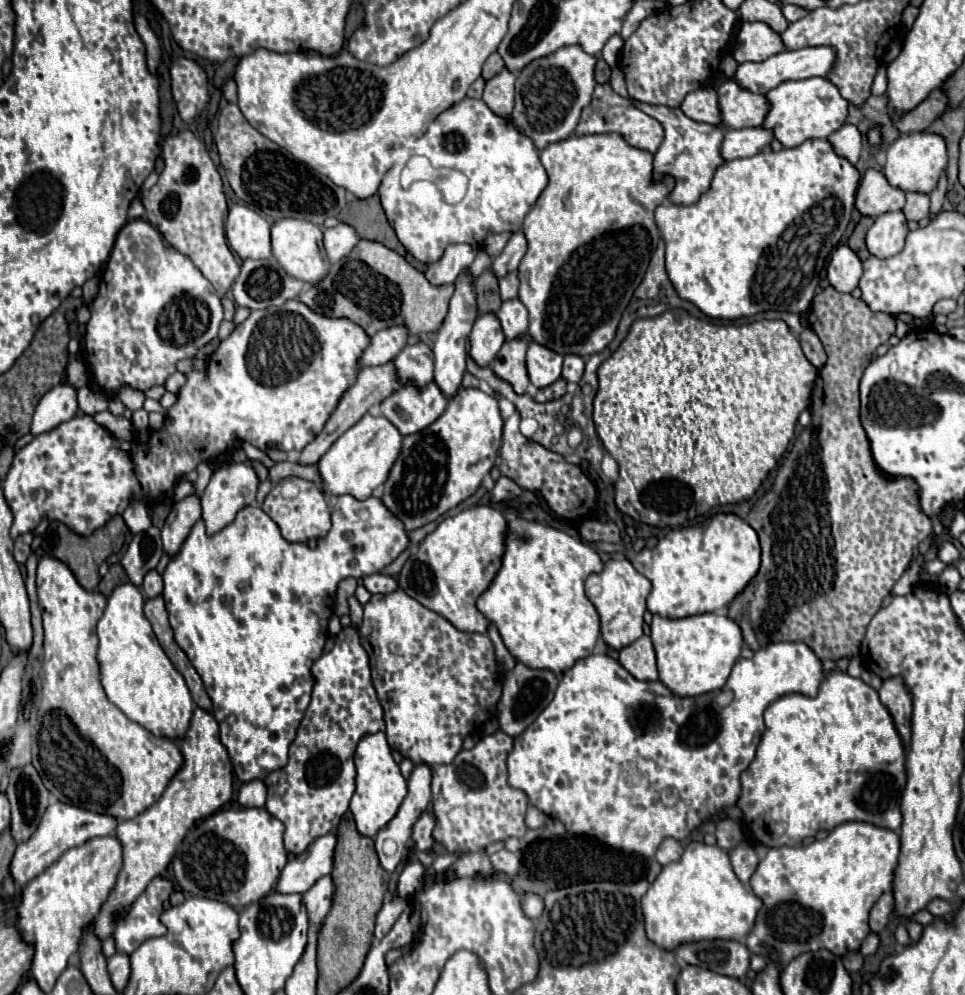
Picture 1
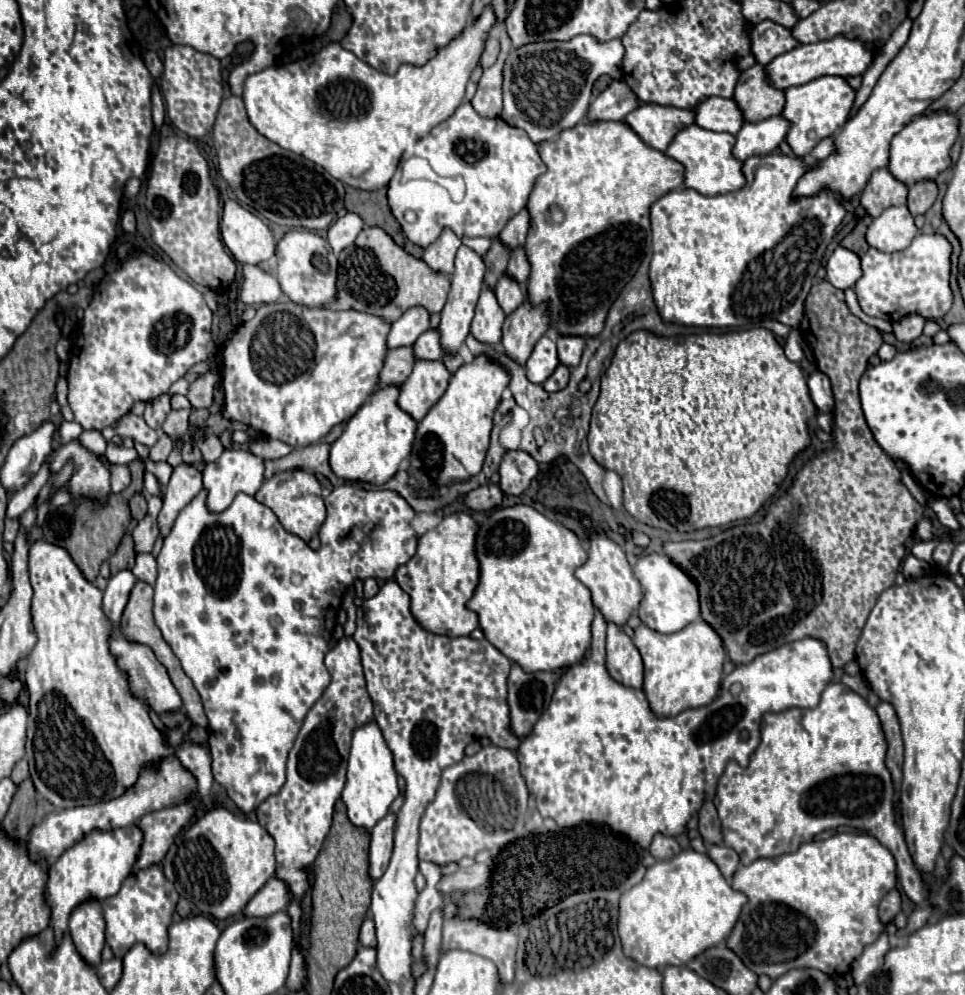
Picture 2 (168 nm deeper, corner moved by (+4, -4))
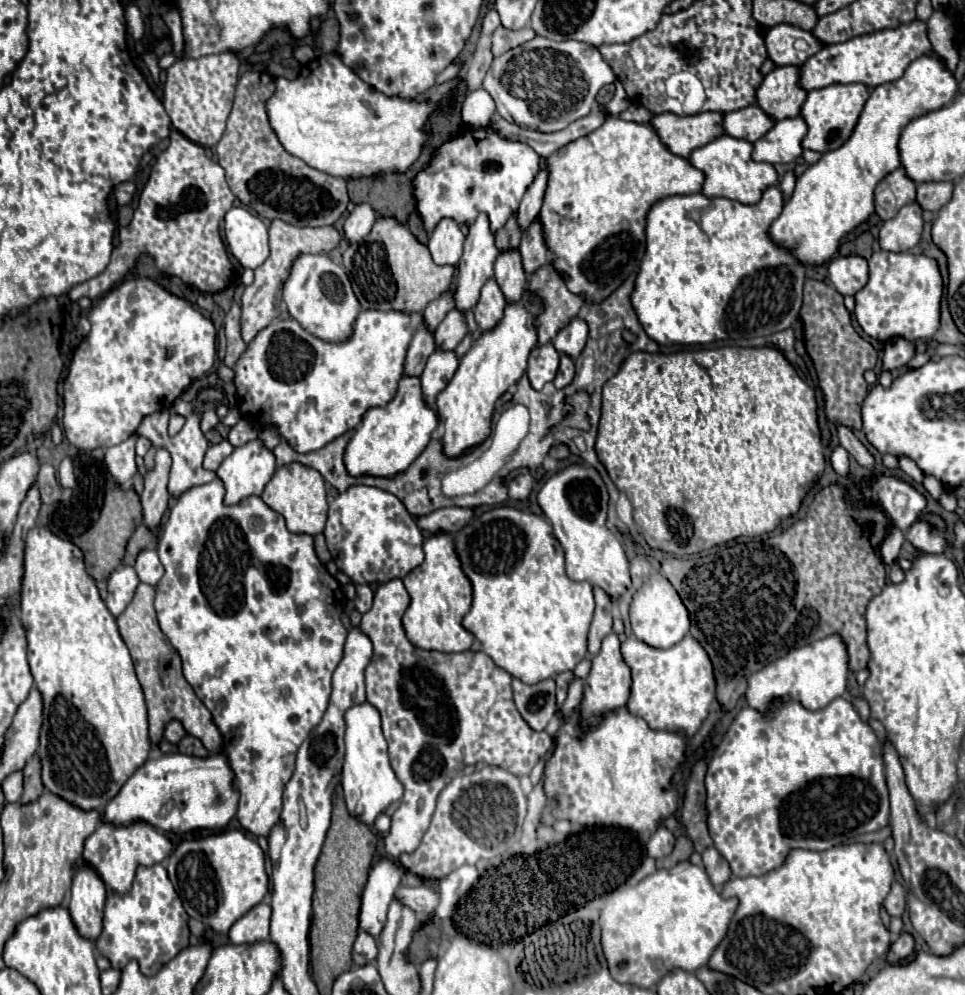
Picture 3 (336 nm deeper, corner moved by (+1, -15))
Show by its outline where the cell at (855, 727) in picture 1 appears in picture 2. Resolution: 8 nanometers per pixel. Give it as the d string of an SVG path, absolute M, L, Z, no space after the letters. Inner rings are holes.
M829 683L821 695L819 705L813 709L791 707L779 713L767 713L763 717L761 743L751 755L749 765L743 769L737 763L729 763L717 785L713 803L719 811L725 845L739 853L743 865L749 865L757 857L795 853L795 849L821 831L843 825L855 827L889 847L897 859L897 873L903 891L913 903L925 903L929 899L929 891L921 873L913 867L903 839L903 827L895 815L895 787L891 773L885 767L885 755L887 741L883 737L877 711L867 703L865 697L841 683Z

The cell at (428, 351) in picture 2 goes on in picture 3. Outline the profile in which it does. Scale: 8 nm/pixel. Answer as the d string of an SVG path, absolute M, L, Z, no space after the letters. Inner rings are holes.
M454 308L446 314L446 318L440 322L440 326L434 330L434 338L436 338L436 348L446 348L446 350L454 350L460 340L468 334L468 324L464 318L464 312Z

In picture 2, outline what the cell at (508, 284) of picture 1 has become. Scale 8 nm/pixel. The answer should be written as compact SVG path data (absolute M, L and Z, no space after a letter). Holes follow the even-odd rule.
M515 249L511 253L509 265L507 265L507 277L511 277L513 281L517 281L521 287L525 287L527 277L529 277L529 265L527 265L527 257L523 249Z

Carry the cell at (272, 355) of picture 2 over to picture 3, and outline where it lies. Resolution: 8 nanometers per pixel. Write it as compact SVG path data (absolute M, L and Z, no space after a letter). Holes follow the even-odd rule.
M364 310L356 318L354 334L344 342L324 342L312 334L308 334L296 320L276 320L268 328L264 328L254 342L248 344L248 350L236 362L236 390L242 398L242 416L250 422L258 420L262 426L272 424L284 440L298 452L314 452L344 432L356 428L366 414L366 410L374 406L386 406L396 390L398 382L404 374L406 350L412 340L412 324L408 312L398 310Z

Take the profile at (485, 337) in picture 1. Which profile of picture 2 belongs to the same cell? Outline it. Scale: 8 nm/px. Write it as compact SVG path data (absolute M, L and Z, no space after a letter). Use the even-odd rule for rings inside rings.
M483 287L471 323L471 335L485 345L497 345L501 341L503 321L505 321L505 313L499 309L493 291Z

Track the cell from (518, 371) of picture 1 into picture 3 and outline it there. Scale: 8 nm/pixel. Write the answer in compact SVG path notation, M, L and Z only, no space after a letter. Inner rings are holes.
M546 254L546 264L542 264L534 274L528 276L528 288L542 296L546 308L542 314L536 318L536 328L538 328L538 346L554 340L558 334L558 328L566 324L566 320L572 320L580 308L586 302L584 294L572 294L566 288L566 282L562 274L554 268L552 264L554 254Z

